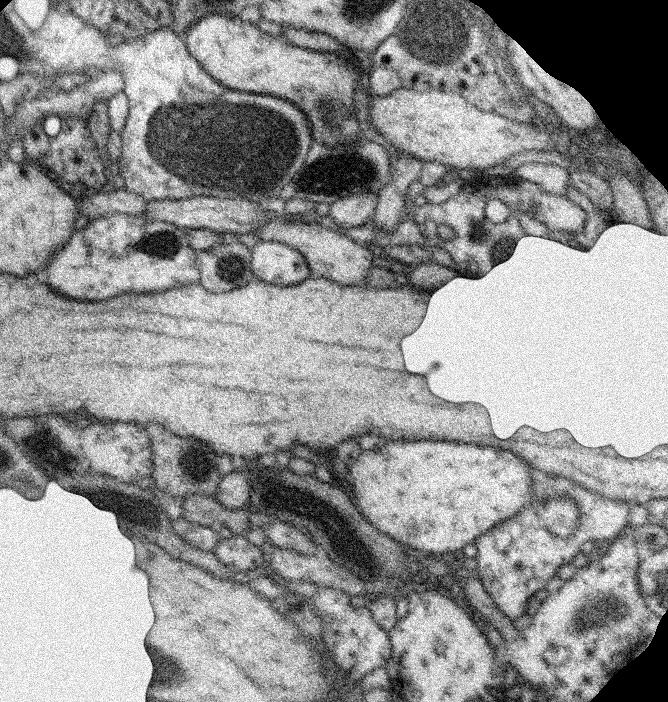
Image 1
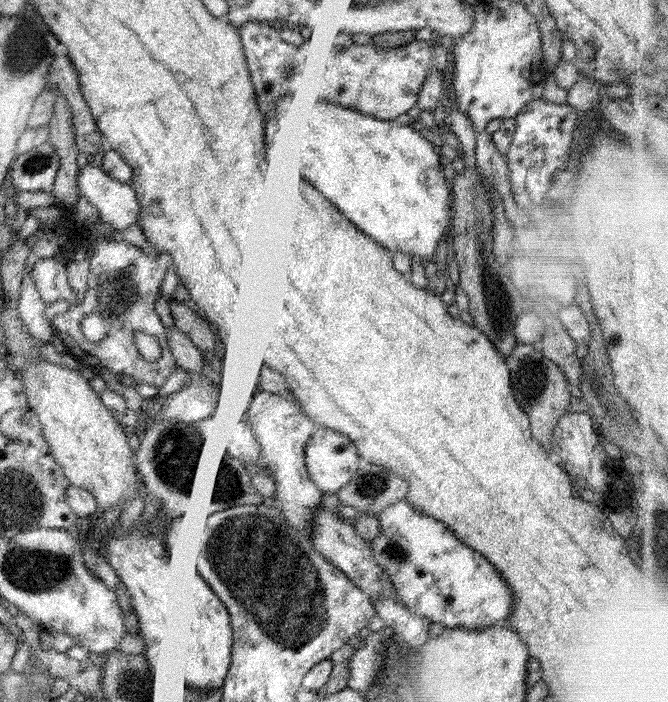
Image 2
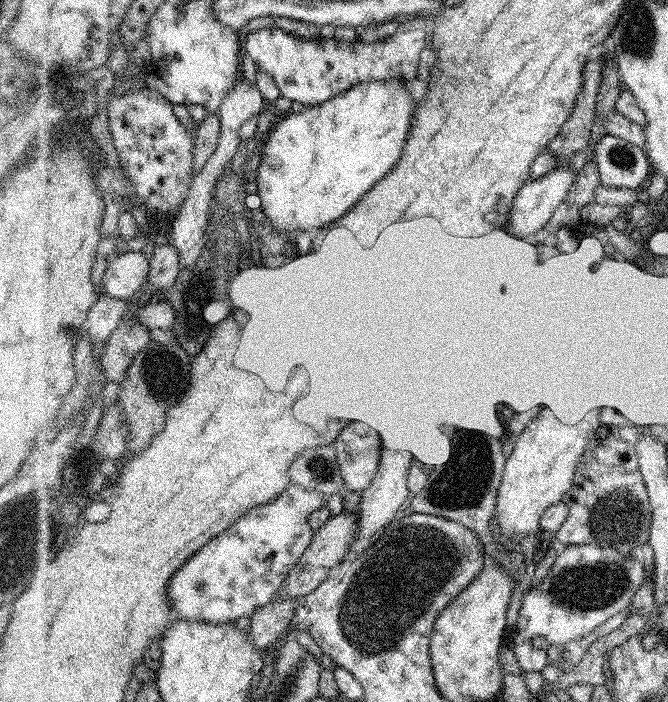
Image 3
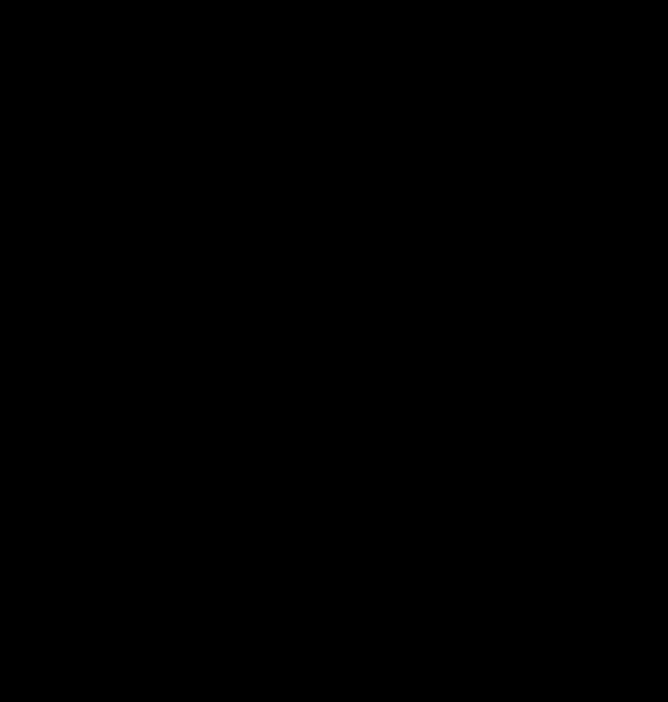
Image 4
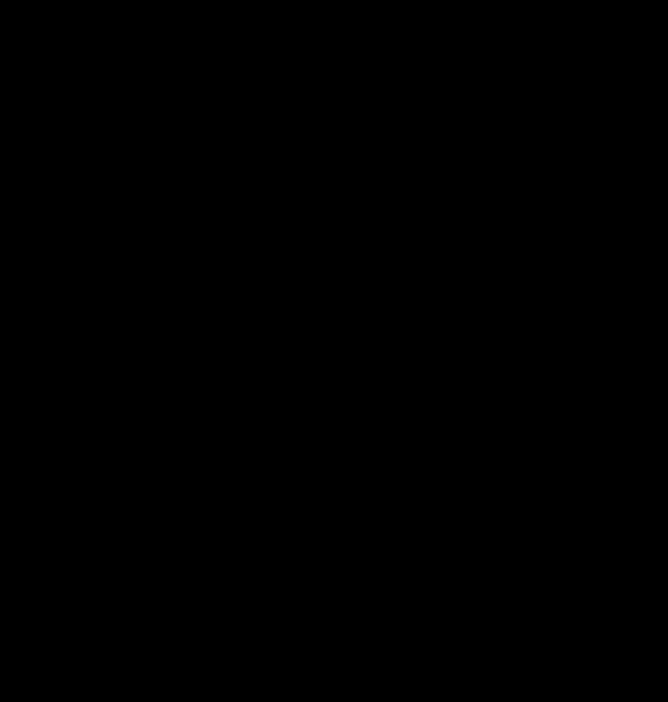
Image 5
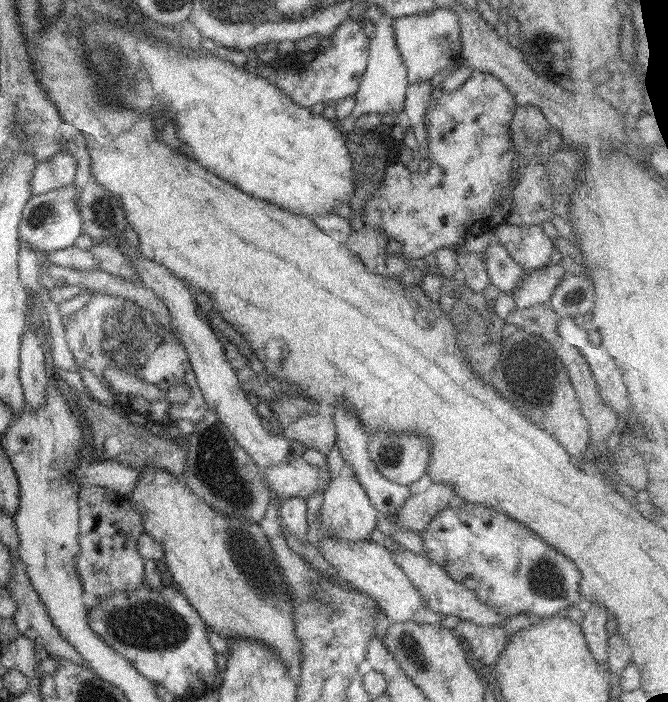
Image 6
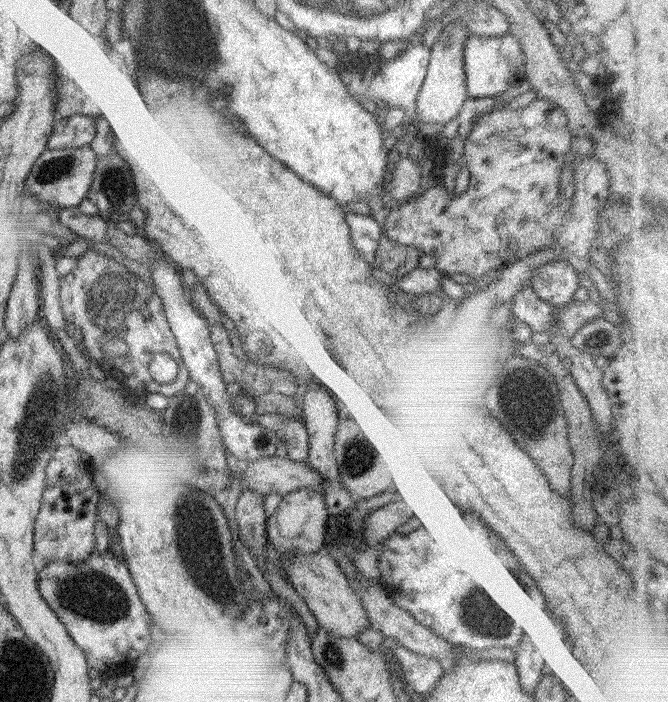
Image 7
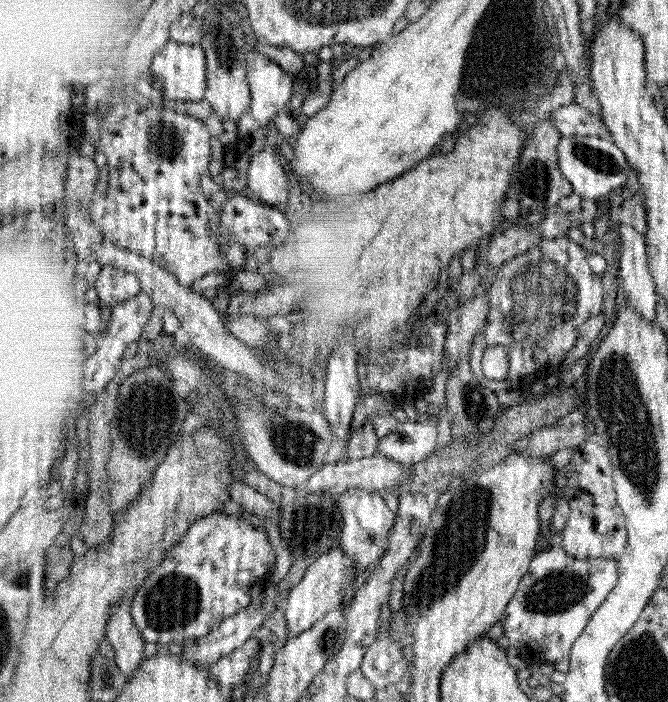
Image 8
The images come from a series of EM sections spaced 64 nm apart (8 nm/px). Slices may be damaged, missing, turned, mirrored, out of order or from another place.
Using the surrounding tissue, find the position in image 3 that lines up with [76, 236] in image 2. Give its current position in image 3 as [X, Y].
[575, 233]

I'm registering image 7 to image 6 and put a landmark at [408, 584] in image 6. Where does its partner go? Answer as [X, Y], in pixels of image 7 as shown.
[348, 598]

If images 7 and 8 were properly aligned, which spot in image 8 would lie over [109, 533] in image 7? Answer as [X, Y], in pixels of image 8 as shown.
[551, 527]

